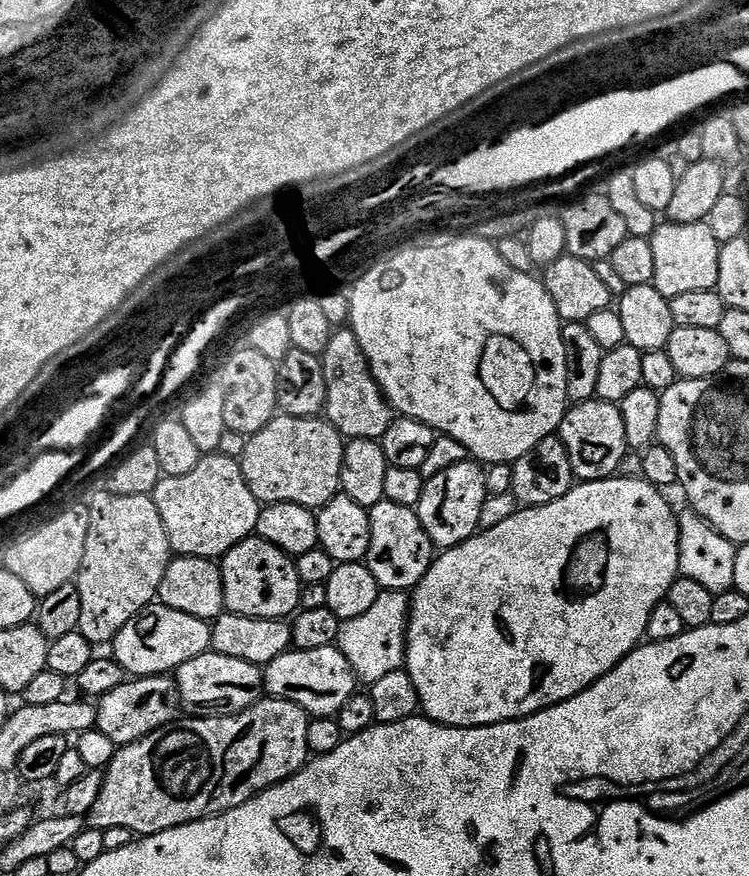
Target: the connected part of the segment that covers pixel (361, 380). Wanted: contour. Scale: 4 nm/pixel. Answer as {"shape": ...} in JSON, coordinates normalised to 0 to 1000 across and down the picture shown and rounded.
{"shape":[[[450,373],[445,378],[429,416],[435,438],[431,474],[438,483],[447,486],[454,497],[465,502],[505,505],[523,484],[526,471],[518,465],[518,457],[507,449],[507,442],[483,404],[483,395],[478,395],[478,386],[473,386],[469,373]]]}

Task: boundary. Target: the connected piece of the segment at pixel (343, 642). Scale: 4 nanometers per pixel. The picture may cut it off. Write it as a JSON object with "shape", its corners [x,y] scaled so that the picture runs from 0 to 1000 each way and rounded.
{"shape":[[[513,674],[509,675],[505,687],[499,687],[499,692],[489,696],[489,701],[478,701],[478,705],[467,705],[455,711],[447,739],[453,740],[457,747],[462,747],[462,756],[473,760],[473,769],[482,782],[494,783],[509,776],[514,769],[526,769],[541,761],[546,697],[545,676]]]}

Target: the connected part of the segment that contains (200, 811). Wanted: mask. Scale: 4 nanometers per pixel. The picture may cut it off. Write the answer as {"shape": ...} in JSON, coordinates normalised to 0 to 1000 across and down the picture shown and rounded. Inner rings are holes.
{"shape":[[[350,797],[339,806],[334,806],[311,817],[262,817],[251,821],[256,822],[243,823],[244,821],[242,821],[239,824],[223,826],[220,831],[206,833],[200,838],[195,838],[195,842],[190,842],[178,849],[167,849],[156,857],[155,863],[144,871],[144,876],[138,882],[139,892],[135,895],[135,904],[131,906],[130,914],[126,916],[124,922],[115,930],[116,944],[135,947],[167,945],[178,950],[183,955],[204,954],[216,947],[236,945],[260,936],[271,936],[274,932],[287,932],[295,927],[306,927],[310,922],[323,920],[346,904],[352,904],[356,900],[363,900],[367,895],[387,889],[414,866],[411,848],[409,847],[409,833],[411,832],[414,818],[411,814],[403,812],[398,806],[393,806],[393,801],[382,801],[367,797]]]}

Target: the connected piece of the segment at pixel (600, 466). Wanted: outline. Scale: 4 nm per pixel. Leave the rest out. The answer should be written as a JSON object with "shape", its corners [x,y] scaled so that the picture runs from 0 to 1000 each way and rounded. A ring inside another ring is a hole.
{"shape":[[[792,454],[764,461],[753,473],[745,497],[761,521],[765,545],[774,550],[813,547],[829,538],[833,523],[841,516],[826,465],[808,457]]]}

